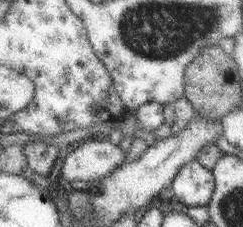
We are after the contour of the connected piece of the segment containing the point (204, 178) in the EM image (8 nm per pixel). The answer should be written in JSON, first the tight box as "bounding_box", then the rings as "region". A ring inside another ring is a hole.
{"bounding_box":[173,159,216,207],"region":[[[198,159],[186,163],[174,179],[173,197],[189,207],[208,205],[216,187],[213,170]]]}

